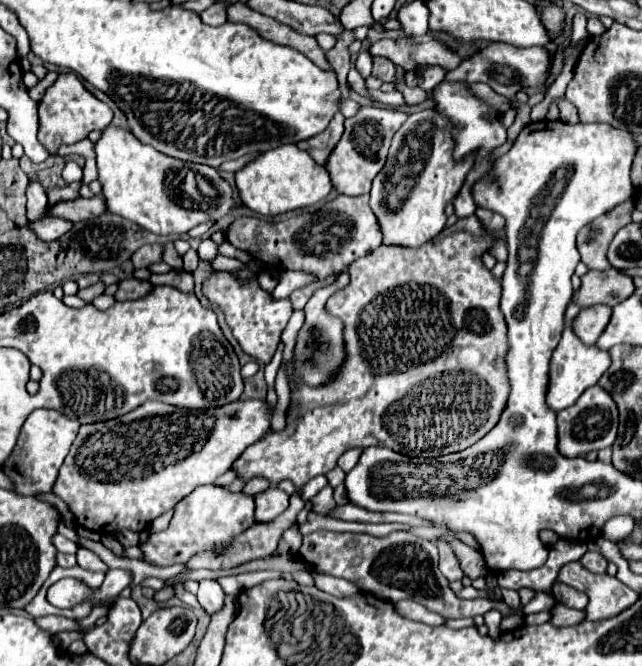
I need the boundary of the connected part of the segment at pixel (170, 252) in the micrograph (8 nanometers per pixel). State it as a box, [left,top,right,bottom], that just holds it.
[163,244,183,270]

